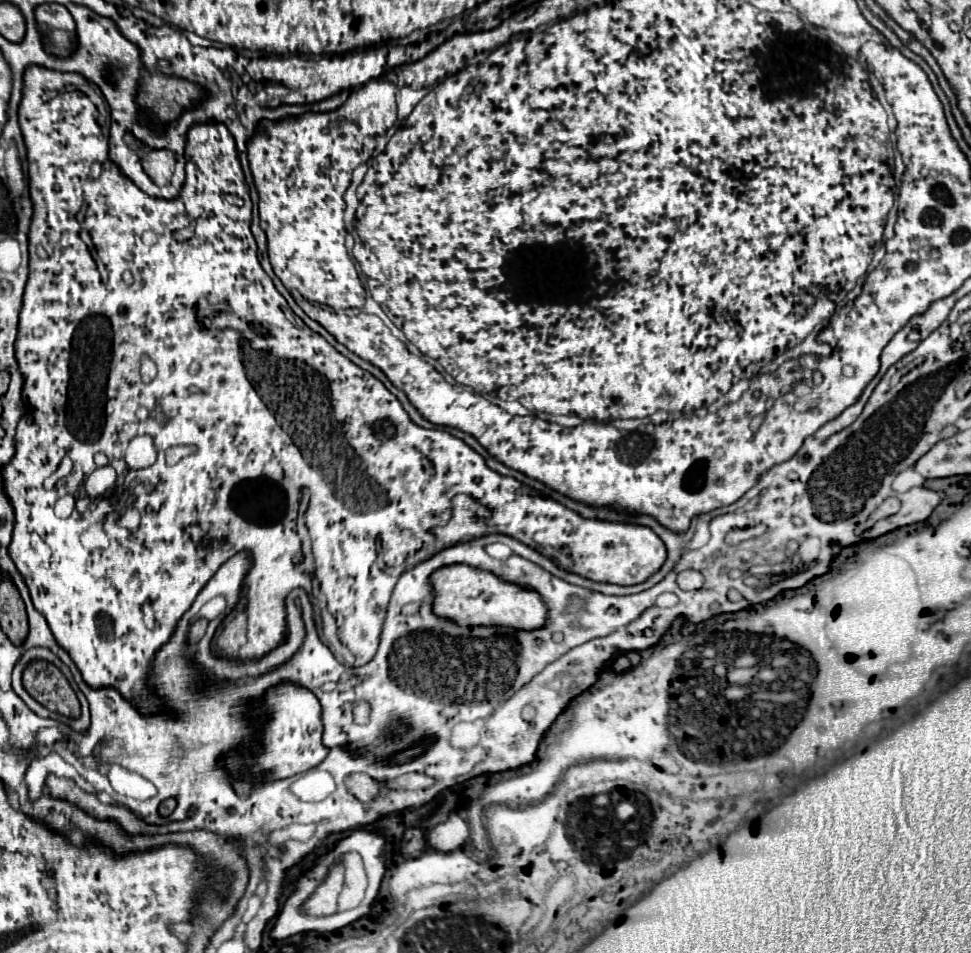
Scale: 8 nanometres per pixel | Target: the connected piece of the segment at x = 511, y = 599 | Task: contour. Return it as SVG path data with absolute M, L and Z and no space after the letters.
M456 564L438 570L438 580L434 580L436 604L434 612L446 616L456 624L482 624L482 626L512 626L520 630L534 630L546 622L546 608L534 590L520 590L500 582L490 572L476 572L476 568Z

